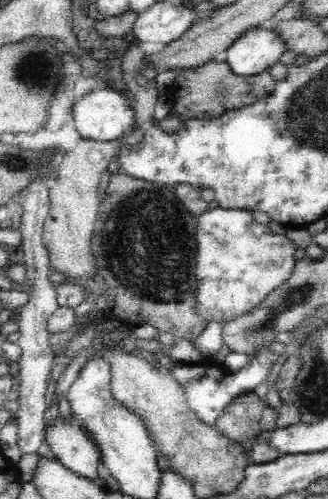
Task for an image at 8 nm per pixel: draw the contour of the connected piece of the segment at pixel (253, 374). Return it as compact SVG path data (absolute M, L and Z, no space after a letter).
M270 344L264 345L262 349L256 349L257 353L254 356L247 356L249 363L236 372L227 370L223 365L217 363L206 367L178 364L178 367L174 367L170 371L170 375L184 388L189 408L197 413L205 424L214 425L216 419L222 415L225 407L231 403L234 397L269 381L276 360L276 356L269 347Z

